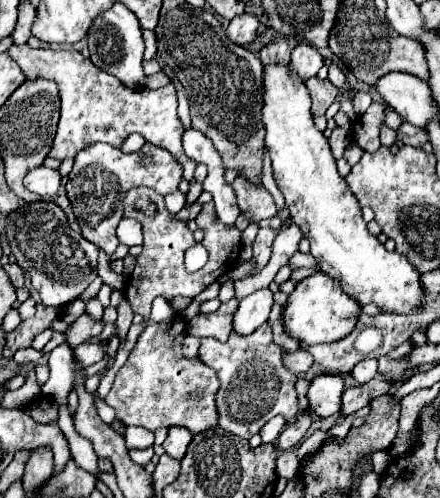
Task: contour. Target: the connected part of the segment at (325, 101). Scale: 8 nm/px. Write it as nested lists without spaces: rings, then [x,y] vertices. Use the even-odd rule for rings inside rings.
[[[310,78],[306,80],[306,86],[312,100],[311,112],[313,116],[320,116],[326,112],[326,108],[336,100],[338,88],[330,80],[320,80],[320,78]]]

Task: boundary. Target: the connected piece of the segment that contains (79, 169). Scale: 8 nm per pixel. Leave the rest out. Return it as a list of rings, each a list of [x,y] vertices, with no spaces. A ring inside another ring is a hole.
[[[92,144],[82,152],[78,152],[78,156],[74,158],[74,166],[66,182],[66,194],[76,214],[76,220],[82,228],[82,236],[110,256],[118,246],[116,226],[124,216],[122,204],[124,204],[126,192],[132,186],[148,186],[160,194],[168,194],[178,188],[180,180],[182,180],[182,166],[164,148],[146,144],[142,154],[140,152],[124,154],[114,146],[110,148],[110,144]],[[144,156],[152,158],[148,166],[142,164]]]

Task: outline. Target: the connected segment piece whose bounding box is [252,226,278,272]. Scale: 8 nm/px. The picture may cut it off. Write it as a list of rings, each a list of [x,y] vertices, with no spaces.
[[[266,226],[266,228],[260,228],[260,232],[258,232],[258,236],[256,236],[254,244],[252,244],[252,248],[254,248],[252,262],[254,262],[254,266],[258,266],[256,272],[260,272],[260,270],[268,264],[268,260],[270,260],[272,242],[274,242],[274,238],[276,238],[276,232],[278,232],[278,230],[270,230],[268,226]]]

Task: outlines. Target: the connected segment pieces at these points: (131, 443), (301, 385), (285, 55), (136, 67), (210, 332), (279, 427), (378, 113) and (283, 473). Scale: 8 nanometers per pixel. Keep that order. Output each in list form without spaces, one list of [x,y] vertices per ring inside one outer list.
[[[127,427],[124,437],[128,449],[144,449],[154,444],[154,433],[142,427]]]
[[[298,378],[296,380],[296,392],[298,392],[298,404],[300,404],[300,410],[308,410],[308,400],[306,400],[306,390],[310,386],[310,380],[306,378]]]
[[[296,36],[272,40],[270,44],[266,44],[266,46],[260,50],[260,60],[262,60],[262,64],[270,64],[270,62],[288,64],[288,62],[290,62],[290,54],[292,54],[292,50],[296,48],[298,42],[300,42],[300,40],[298,40]]]
[[[114,2],[106,12],[102,12],[102,16],[96,16],[88,32],[88,50],[90,60],[100,70],[114,74],[128,88],[144,88],[146,76],[142,70],[142,54],[144,54],[142,28],[134,12],[130,12],[122,2]]]
[[[232,298],[228,302],[224,302],[220,306],[220,310],[212,312],[212,314],[198,314],[196,318],[192,318],[188,322],[188,332],[194,334],[194,336],[210,336],[210,338],[216,338],[216,340],[222,340],[226,342],[228,336],[230,336],[230,330],[232,330],[232,316],[238,308],[238,298]]]
[[[284,416],[272,418],[272,420],[260,430],[262,442],[274,442],[274,440],[278,438],[278,434],[284,430],[284,426],[286,426],[286,418],[284,418]]]
[[[372,102],[368,112],[362,114],[352,128],[354,142],[364,152],[376,152],[380,148],[380,126],[384,124],[384,108],[380,102]]]
[[[297,447],[284,451],[276,461],[276,473],[279,478],[288,481],[294,478],[299,470],[300,463],[297,459]]]

